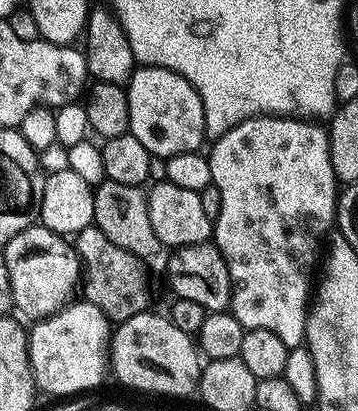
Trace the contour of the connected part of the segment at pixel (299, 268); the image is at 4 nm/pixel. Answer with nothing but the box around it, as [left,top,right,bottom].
[207,115,339,349]

